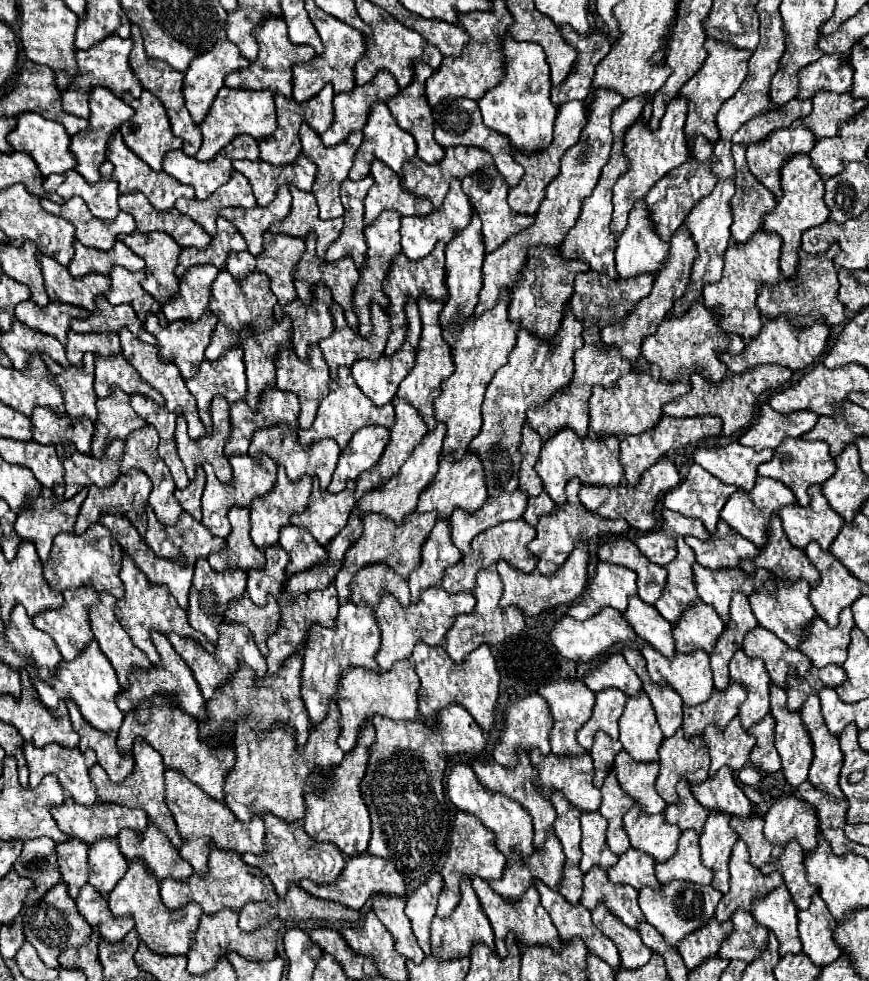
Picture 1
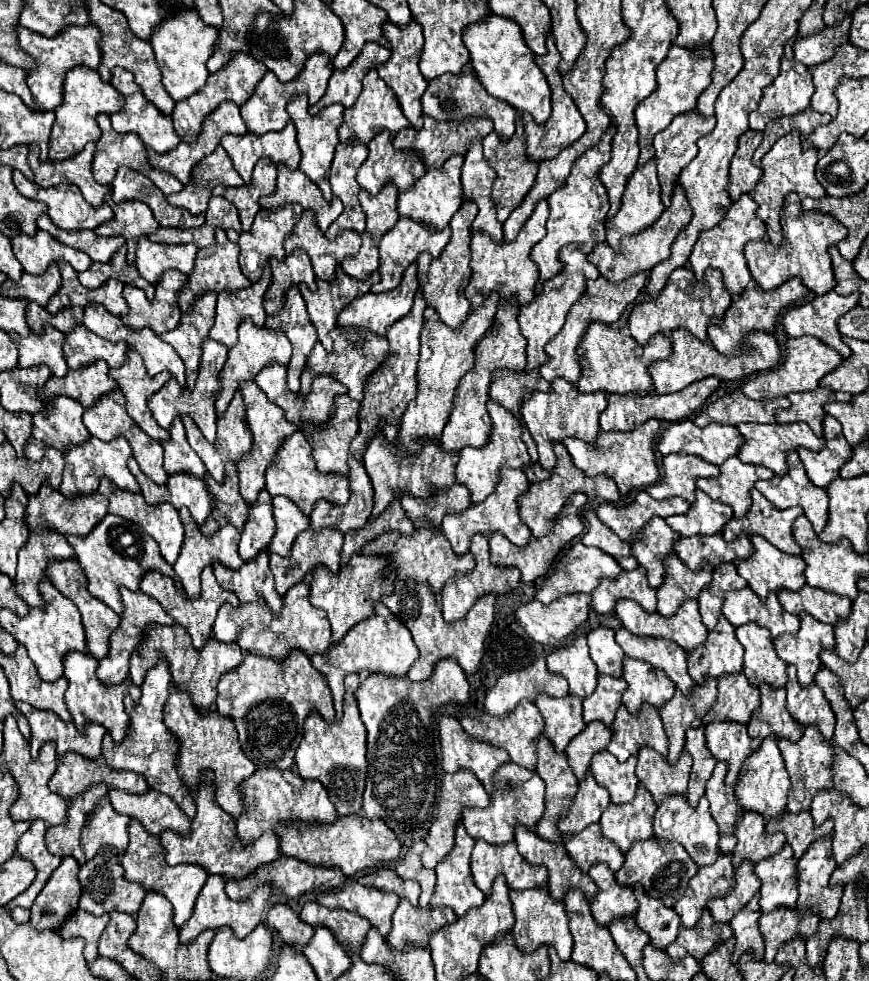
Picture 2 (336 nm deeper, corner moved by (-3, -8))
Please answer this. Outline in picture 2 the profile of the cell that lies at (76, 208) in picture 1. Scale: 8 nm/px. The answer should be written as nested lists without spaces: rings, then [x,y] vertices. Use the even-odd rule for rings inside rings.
[[[13,170],[13,184],[15,184],[19,194],[33,198],[33,200],[39,200],[39,202],[45,202],[49,208],[51,220],[63,230],[93,230],[99,224],[113,218],[113,210],[107,204],[101,204],[99,208],[89,206],[89,202],[85,202],[85,198],[81,196],[81,192],[75,184],[59,184],[59,186],[51,186],[51,188],[41,188],[35,182],[29,182],[19,170]]]

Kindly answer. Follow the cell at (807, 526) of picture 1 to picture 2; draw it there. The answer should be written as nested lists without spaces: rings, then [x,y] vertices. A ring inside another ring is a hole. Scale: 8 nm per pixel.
[[[789,450],[787,454],[787,468],[789,470],[785,476],[759,480],[755,488],[777,508],[801,506],[805,516],[813,524],[813,530],[819,534],[825,528],[825,522],[829,516],[827,490],[813,486],[813,482],[809,482],[805,468],[801,466],[799,454],[795,450]]]

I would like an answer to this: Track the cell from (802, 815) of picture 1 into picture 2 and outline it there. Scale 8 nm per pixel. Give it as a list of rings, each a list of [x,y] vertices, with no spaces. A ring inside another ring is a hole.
[[[807,726],[803,736],[797,742],[791,742],[787,738],[779,740],[779,748],[781,748],[781,754],[785,758],[787,772],[791,776],[791,790],[789,790],[789,798],[787,798],[787,810],[789,812],[809,810],[813,794],[817,790],[833,788],[833,772],[831,772],[831,768],[835,764],[835,750],[821,736],[817,726]]]

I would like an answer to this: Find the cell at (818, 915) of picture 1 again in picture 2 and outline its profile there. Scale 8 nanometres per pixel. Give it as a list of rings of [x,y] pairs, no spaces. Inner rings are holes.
[[[831,834],[819,838],[805,850],[797,864],[797,880],[799,880],[799,908],[809,908],[821,918],[833,918],[839,910],[841,886],[829,886],[831,872],[837,862],[831,852]]]

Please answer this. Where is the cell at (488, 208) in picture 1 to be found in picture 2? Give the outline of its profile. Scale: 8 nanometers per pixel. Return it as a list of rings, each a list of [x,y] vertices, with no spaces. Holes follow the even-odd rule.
[[[517,114],[517,130],[515,134],[503,142],[497,132],[491,132],[485,140],[483,140],[483,154],[485,160],[493,166],[493,170],[497,170],[497,182],[493,184],[493,192],[491,198],[497,204],[497,218],[499,222],[505,222],[507,216],[523,202],[525,194],[531,190],[533,182],[535,182],[535,174],[537,174],[537,162],[529,160],[529,156],[525,154],[525,134],[523,134],[523,120],[521,114]]]

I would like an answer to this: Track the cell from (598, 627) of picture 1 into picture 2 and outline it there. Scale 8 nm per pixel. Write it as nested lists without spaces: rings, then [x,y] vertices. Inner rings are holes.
[[[565,594],[557,600],[553,600],[551,604],[541,604],[537,600],[531,600],[523,606],[517,608],[515,616],[519,620],[519,624],[523,626],[523,630],[539,644],[543,646],[563,646],[567,642],[567,638],[583,626],[583,622],[587,620],[587,614],[589,614],[589,602],[591,602],[591,596],[587,594]]]

